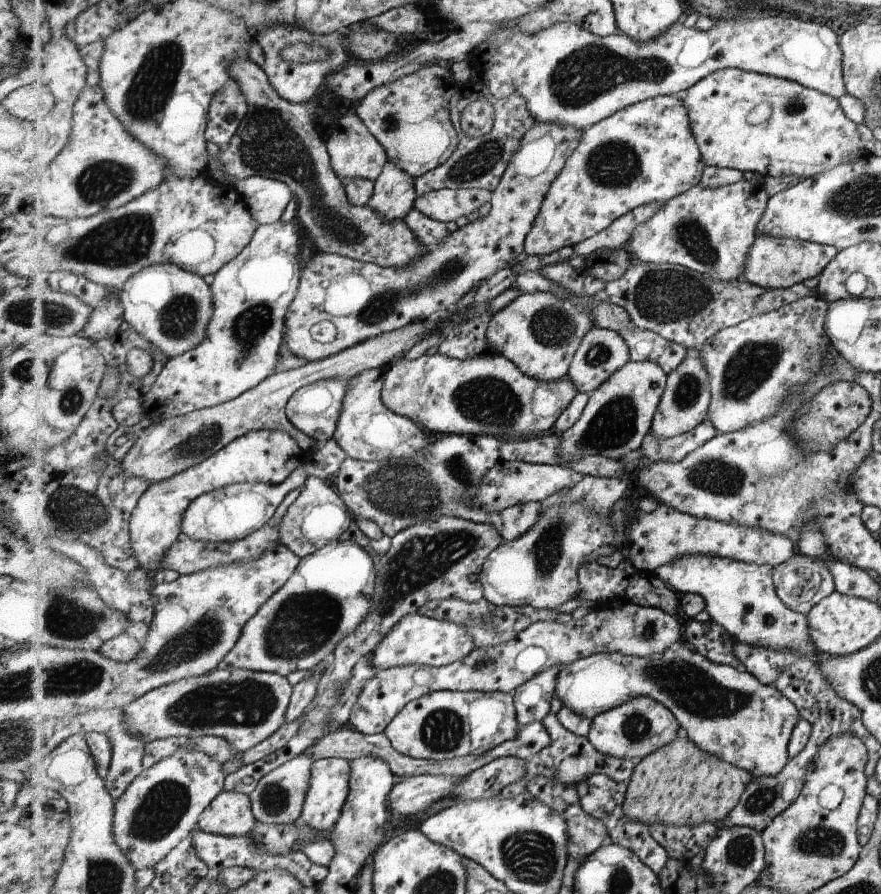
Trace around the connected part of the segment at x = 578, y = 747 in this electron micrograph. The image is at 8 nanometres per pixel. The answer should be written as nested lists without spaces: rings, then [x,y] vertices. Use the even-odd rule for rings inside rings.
[[[549,713],[542,722],[546,727],[550,737],[551,744],[546,746],[539,754],[532,756],[527,760],[528,772],[522,781],[509,785],[501,791],[500,797],[506,799],[517,798],[521,793],[527,792],[527,782],[532,781],[535,777],[543,775],[552,781],[559,781],[566,785],[577,786],[587,781],[593,775],[606,774],[615,780],[628,783],[634,773],[634,768],[638,761],[612,757],[603,754],[585,735],[576,735],[571,732],[559,719],[558,713]]]

